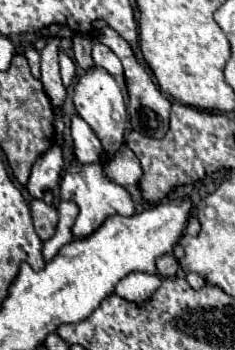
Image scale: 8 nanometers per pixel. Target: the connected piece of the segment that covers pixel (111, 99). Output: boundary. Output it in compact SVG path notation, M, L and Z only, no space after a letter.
M89 67L85 71L83 77L79 77L73 85L73 103L77 113L93 127L93 131L97 133L99 141L103 143L103 149L107 153L115 153L119 151L119 147L123 145L123 133L127 127L127 109L125 109L125 99L123 93L117 85L117 81L113 79L113 75L109 75L103 67Z

